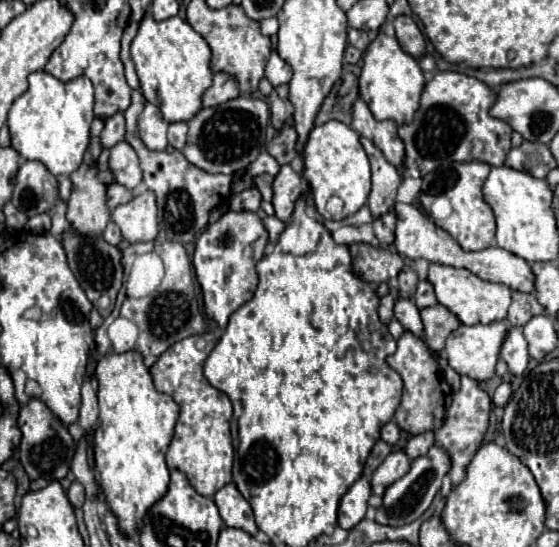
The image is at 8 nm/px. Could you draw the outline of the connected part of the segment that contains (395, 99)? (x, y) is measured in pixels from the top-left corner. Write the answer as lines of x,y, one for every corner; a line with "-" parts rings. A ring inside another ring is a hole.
384,33
376,35
376,39
368,47
368,53
364,57
362,75
360,75
360,97
366,101
372,115
378,121
392,119
398,125
412,123
414,113
420,103
424,83
426,81
424,81
418,61
406,51
402,51
396,37
388,37

